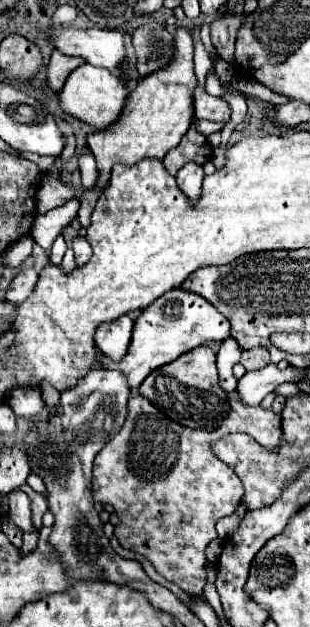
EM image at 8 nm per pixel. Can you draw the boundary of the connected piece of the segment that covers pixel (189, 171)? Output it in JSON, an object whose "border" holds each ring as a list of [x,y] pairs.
{"border":[[[187,163],[177,173],[177,187],[185,193],[185,197],[191,203],[197,203],[201,199],[201,183],[203,183],[203,169],[197,163]]]}

